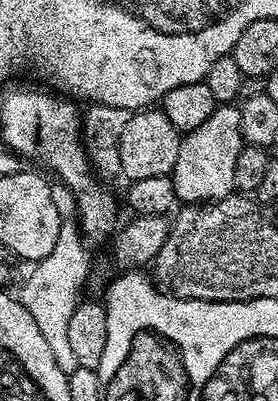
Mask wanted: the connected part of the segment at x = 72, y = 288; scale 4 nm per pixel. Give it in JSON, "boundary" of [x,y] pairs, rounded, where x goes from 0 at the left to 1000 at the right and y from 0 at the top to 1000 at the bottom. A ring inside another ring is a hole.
{"boundary":[[[230,549],[219,559],[219,579],[205,579],[205,608],[191,608],[191,628],[108,666],[112,686],[83,713],[83,733],[76,731],[83,766],[104,778],[104,788],[119,788],[147,838],[162,838],[176,870],[191,878],[191,898],[205,898],[205,918],[219,918],[219,928],[241,935],[284,915],[248,858],[248,796],[284,766],[284,731],[295,728],[299,701],[327,673],[327,643],[313,636],[317,606],[288,566],[266,551],[255,554]]]}

